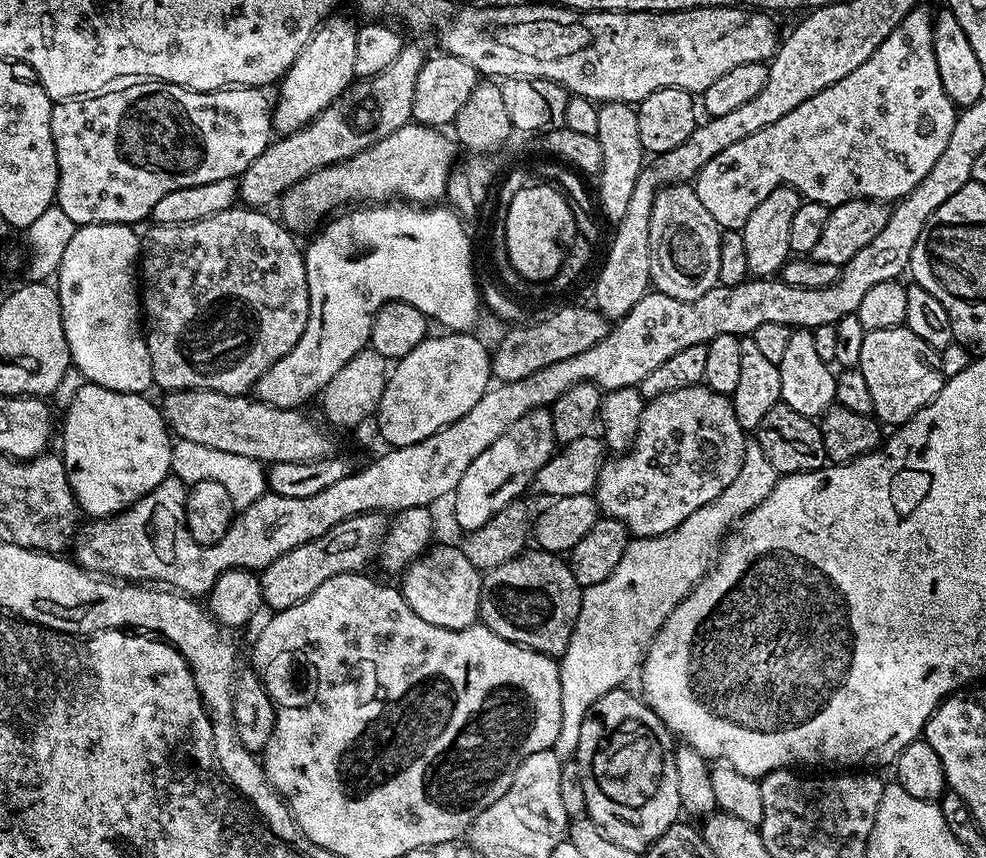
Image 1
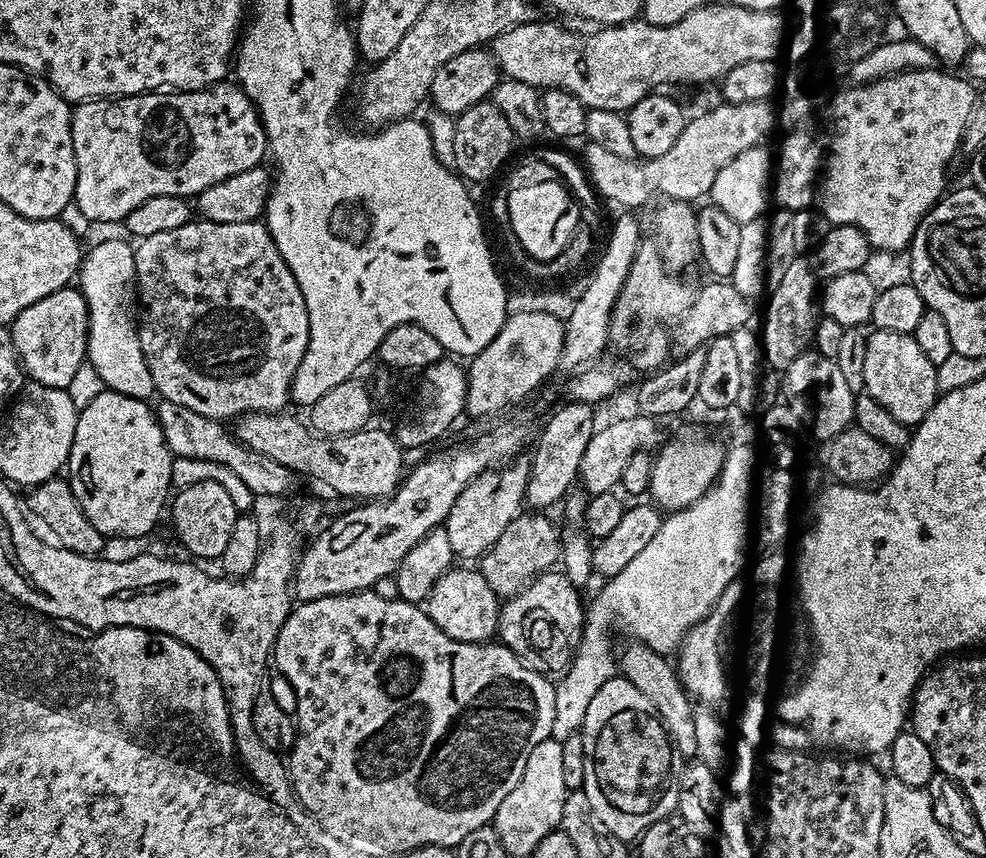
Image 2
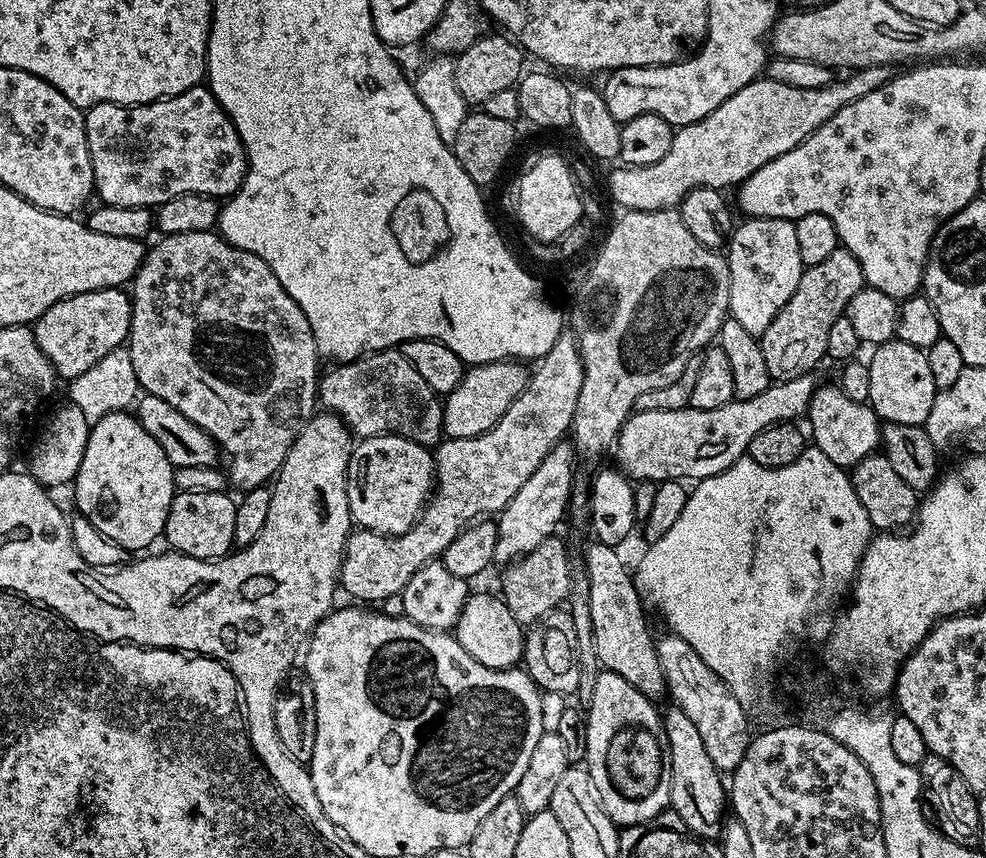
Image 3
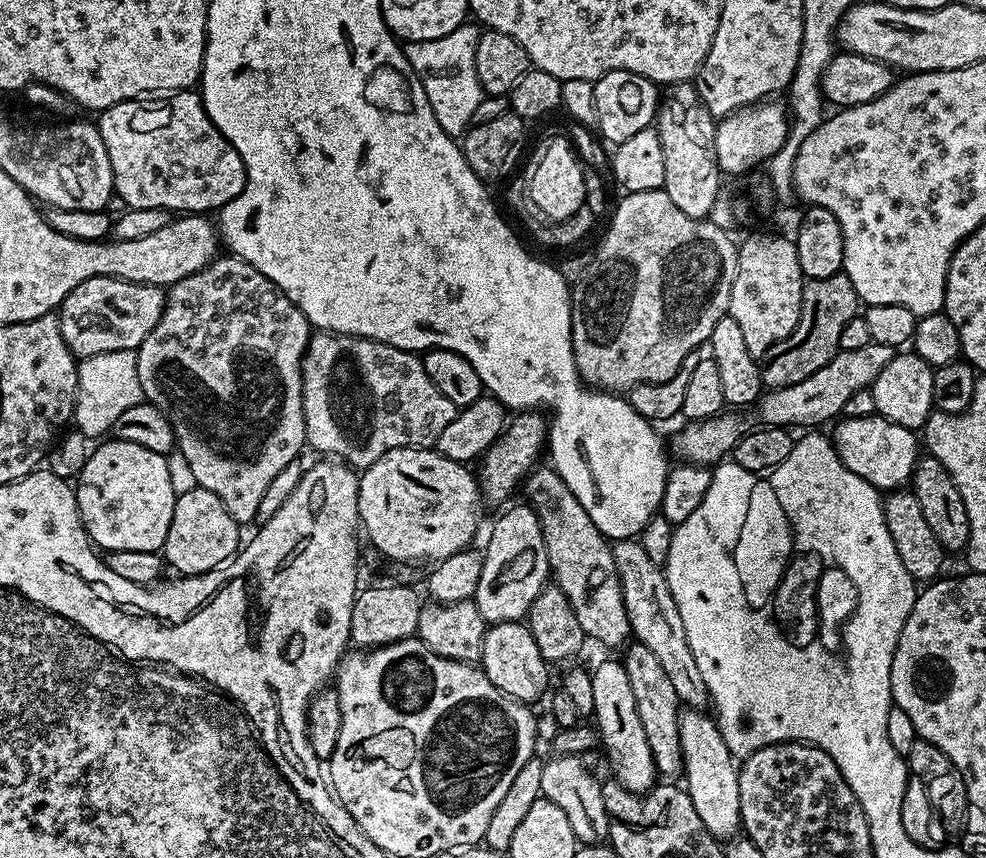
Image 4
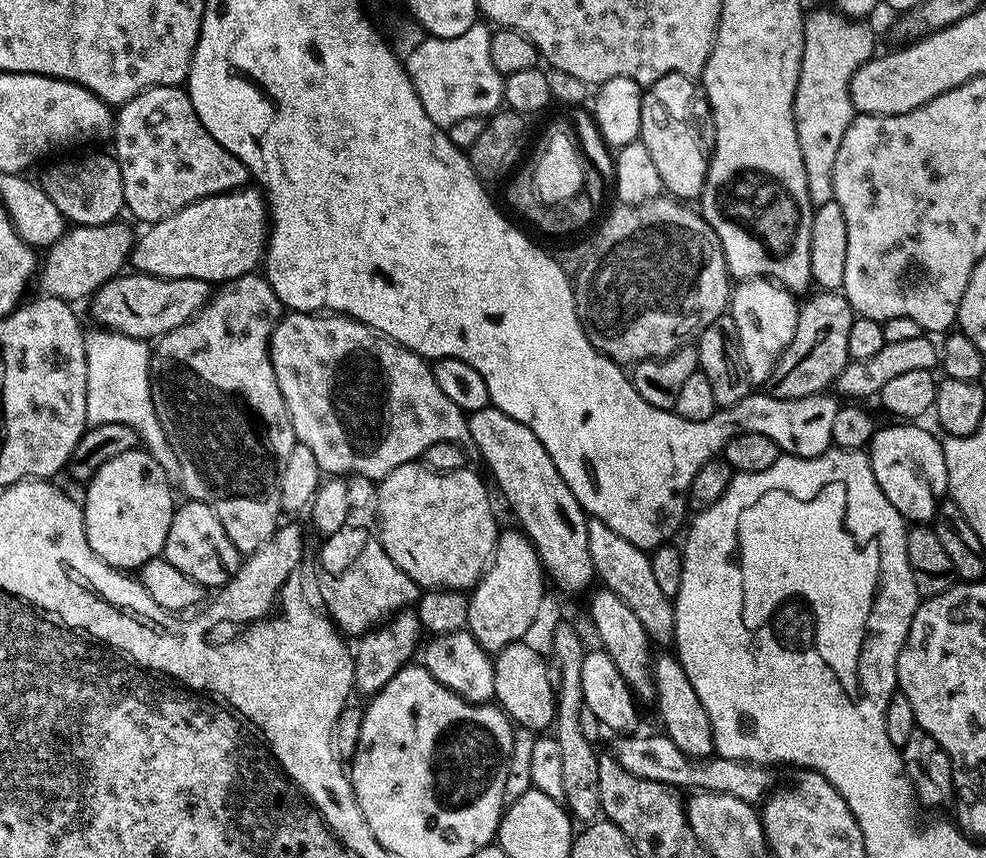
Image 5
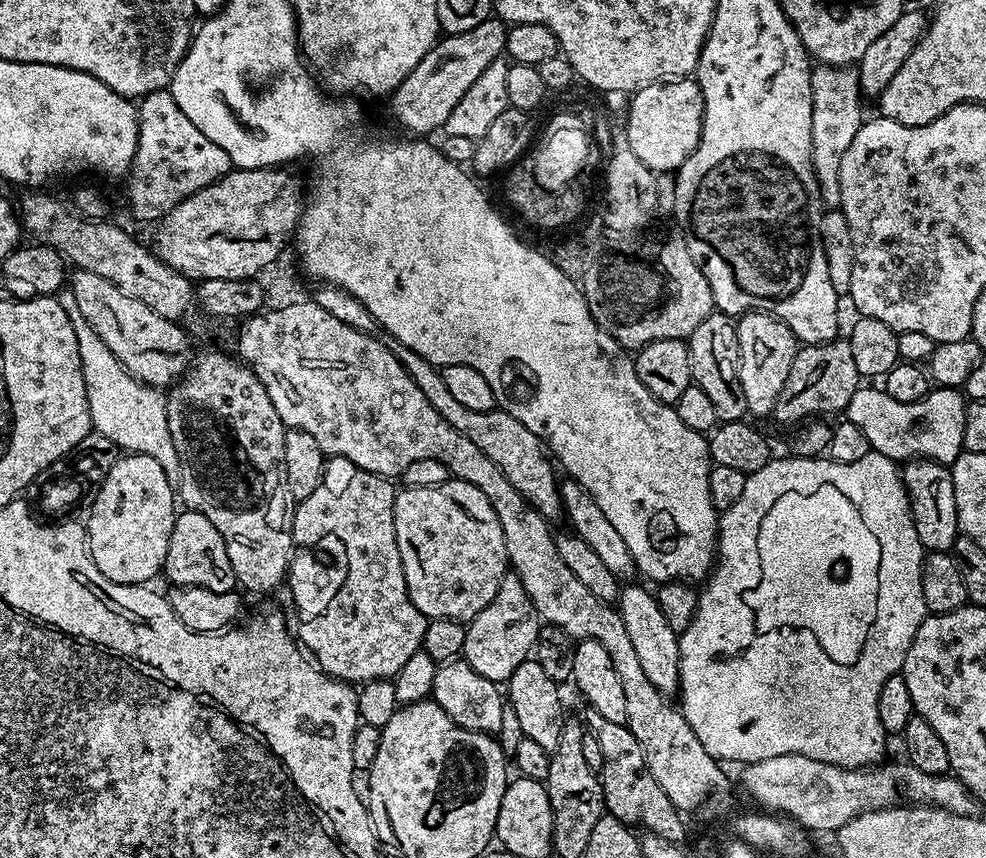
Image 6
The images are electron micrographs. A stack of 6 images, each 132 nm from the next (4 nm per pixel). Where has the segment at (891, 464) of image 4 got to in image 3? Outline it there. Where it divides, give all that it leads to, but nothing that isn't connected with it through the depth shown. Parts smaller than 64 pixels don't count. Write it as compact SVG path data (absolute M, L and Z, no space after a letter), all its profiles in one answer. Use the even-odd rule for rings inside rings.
M821 383L817 387L815 394L810 398L806 421L812 427L810 432L811 443L830 462L834 462L838 467L851 470L855 464L862 462L862 458L873 455L881 447L880 425L882 423L872 405L859 404L854 402L854 398L846 398L846 394L835 383Z

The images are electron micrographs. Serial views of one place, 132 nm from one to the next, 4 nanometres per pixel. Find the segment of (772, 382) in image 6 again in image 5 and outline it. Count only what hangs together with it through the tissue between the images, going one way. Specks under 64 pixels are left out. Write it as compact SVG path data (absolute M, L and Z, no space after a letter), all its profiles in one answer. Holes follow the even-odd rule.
M741 280L730 292L730 314L738 326L742 362L752 386L767 385L780 355L798 330L800 304L797 297L774 280Z

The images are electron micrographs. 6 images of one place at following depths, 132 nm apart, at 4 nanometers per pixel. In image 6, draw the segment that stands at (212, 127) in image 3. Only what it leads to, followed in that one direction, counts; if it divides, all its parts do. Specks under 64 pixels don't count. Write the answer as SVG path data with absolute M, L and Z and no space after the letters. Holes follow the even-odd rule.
M161 90L150 92L143 97L138 104L138 146L132 170L130 181L132 185L128 188L128 196L132 199L132 212L140 220L153 220L159 222L170 214L190 194L202 190L206 186L216 184L222 177L233 171L234 165L230 154L222 150L222 146L214 146L182 110L178 110L178 102L174 102L171 91Z

